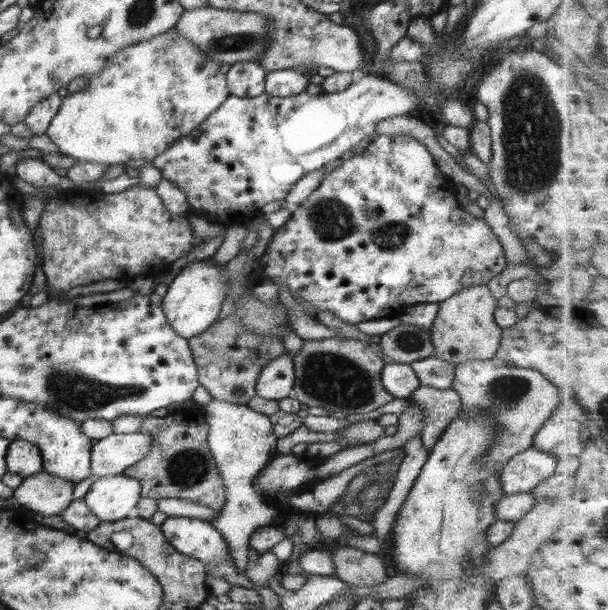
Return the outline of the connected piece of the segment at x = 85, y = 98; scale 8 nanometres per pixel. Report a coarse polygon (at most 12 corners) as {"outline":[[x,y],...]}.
{"outline":[[174,27],[61,99],[60,154],[151,161],[228,97]]}

